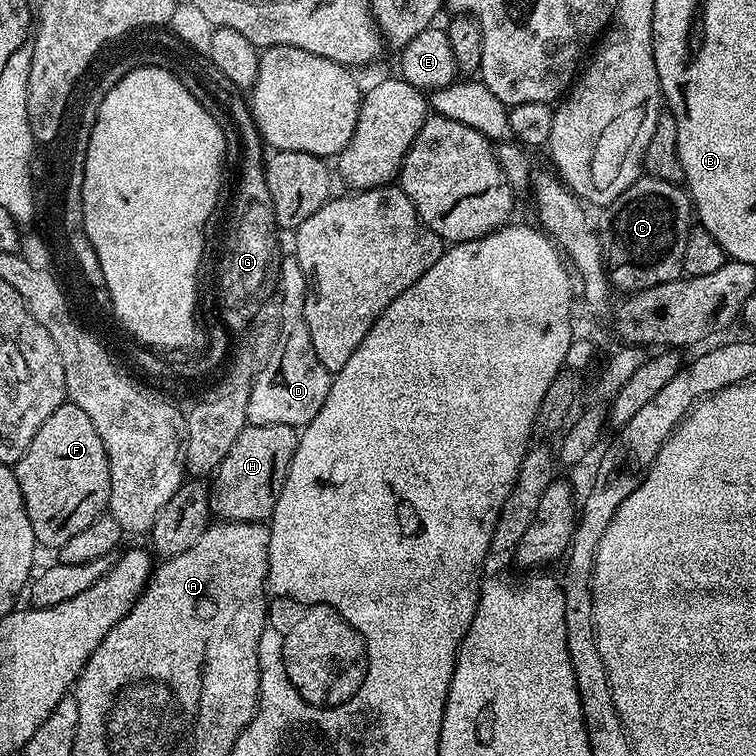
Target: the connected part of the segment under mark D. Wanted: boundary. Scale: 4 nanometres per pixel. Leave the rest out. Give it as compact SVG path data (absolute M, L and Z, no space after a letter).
M295 255L281 259L278 264L278 303L280 306L280 329L278 342L254 386L250 390L248 424L270 426L285 424L287 428L303 429L322 410L326 394L332 385L332 376L318 362L314 354L314 342L310 342L310 330L306 326L304 307L308 297L308 279L302 274L302 266Z

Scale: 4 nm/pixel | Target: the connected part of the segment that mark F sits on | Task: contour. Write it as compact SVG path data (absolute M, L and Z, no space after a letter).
M74 403L58 406L38 426L38 434L26 446L26 454L14 465L14 471L37 545L59 550L74 534L105 515L110 498L108 455L90 414L78 410Z

